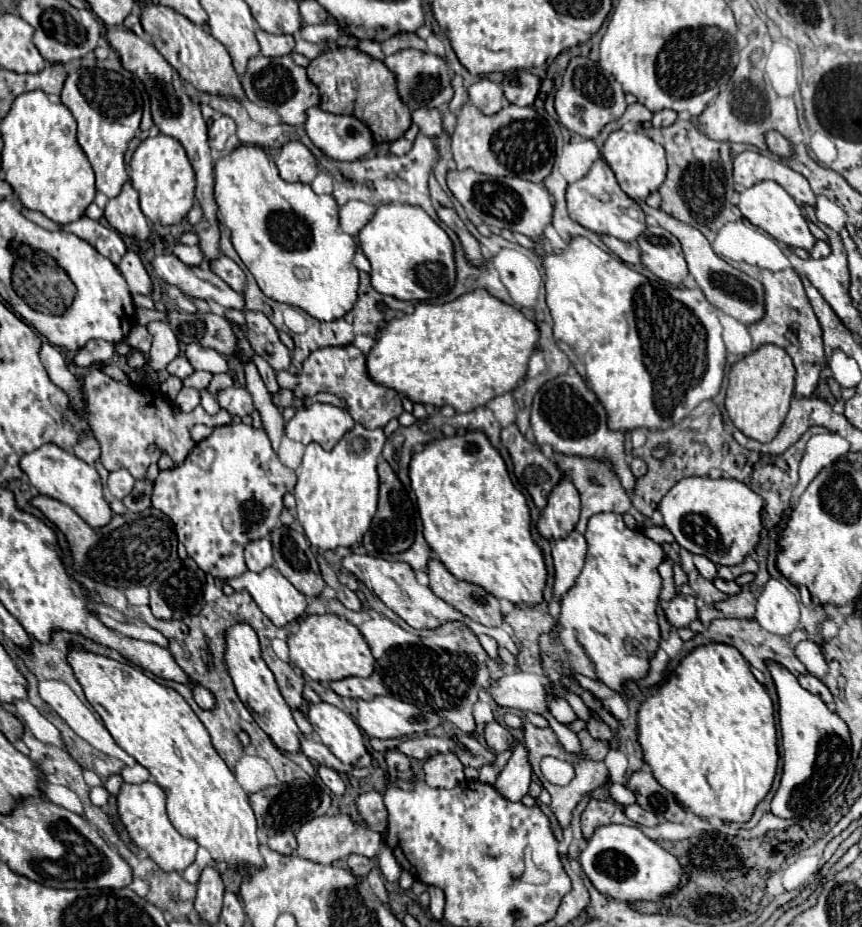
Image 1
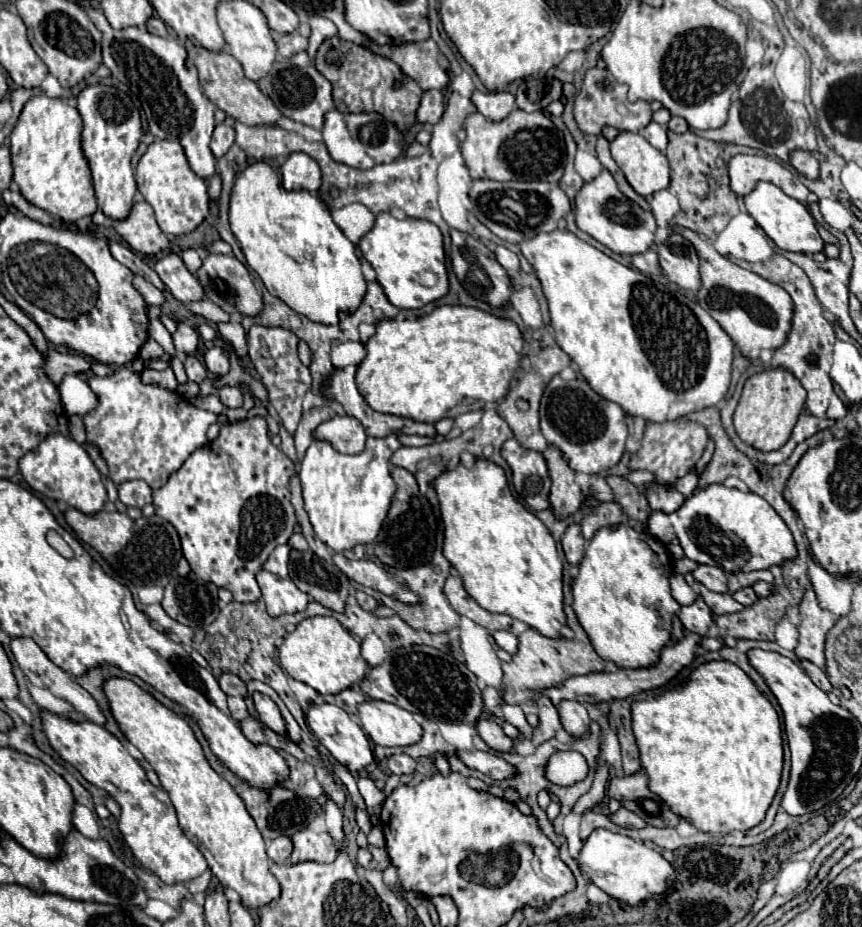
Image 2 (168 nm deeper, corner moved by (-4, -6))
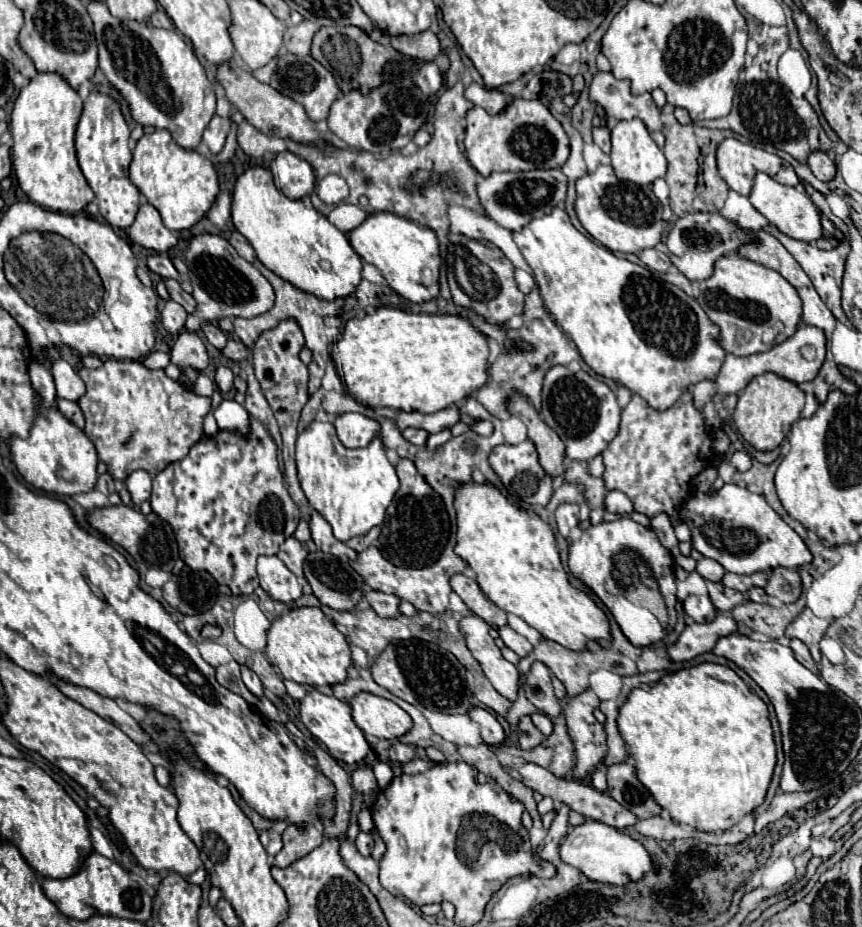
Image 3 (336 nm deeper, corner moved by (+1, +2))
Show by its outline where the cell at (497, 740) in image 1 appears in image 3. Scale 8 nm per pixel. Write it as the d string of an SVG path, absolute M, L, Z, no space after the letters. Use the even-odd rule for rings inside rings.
M472 707L468 711L468 715L480 725L480 733L482 733L482 739L486 745L502 745L504 743L504 739L506 739L504 729L492 711L482 709L482 707Z

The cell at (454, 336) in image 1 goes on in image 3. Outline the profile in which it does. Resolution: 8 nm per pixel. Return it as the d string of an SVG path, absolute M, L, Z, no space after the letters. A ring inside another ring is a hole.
M380 307L376 309L372 315L366 315L364 319L350 319L342 331L342 339L338 339L332 347L332 359L336 363L338 375L342 379L342 383L348 387L350 395L354 395L358 401L370 405L370 407L392 407L392 409L400 409L400 411L420 411L420 413L438 413L442 409L448 409L452 405L456 405L458 401L470 397L474 391L478 391L480 387L486 385L488 379L488 341L486 335L480 333L470 319L462 317L462 315L428 315L428 313L408 313L402 309L394 309L394 307Z

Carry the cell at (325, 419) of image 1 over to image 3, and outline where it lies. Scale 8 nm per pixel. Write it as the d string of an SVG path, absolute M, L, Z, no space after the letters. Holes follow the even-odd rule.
M342 413L334 419L338 439L346 447L366 447L378 435L378 423L360 413Z

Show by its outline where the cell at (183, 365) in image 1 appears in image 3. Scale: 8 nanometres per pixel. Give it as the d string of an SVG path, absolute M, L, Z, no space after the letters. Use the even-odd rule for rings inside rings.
M182 331L170 351L170 361L178 367L192 367L204 371L208 367L208 353L196 333Z

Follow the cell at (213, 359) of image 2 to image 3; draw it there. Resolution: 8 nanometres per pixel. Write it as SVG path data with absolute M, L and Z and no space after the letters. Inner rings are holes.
M228 337L228 341L226 341L226 345L224 345L224 349L220 351L226 359L232 359L232 361L242 361L242 359L246 359L246 357L250 357L250 349L246 349L238 339L234 339L234 337Z

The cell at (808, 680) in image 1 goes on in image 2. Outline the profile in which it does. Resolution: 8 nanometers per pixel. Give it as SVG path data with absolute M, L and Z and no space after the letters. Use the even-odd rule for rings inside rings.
M801 659L799 663L801 663L801 667L807 671L807 675L811 677L811 681L813 681L821 691L831 693L831 683L829 683L829 679L827 679L825 671L821 671L819 667L815 667L815 665L813 665L811 661L807 661L807 659Z

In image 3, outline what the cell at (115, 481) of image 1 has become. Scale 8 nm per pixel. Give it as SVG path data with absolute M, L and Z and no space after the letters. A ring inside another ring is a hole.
M138 469L124 483L126 483L126 489L130 491L130 497L132 497L134 505L140 505L142 501L146 501L150 497L150 491L152 491L152 477L150 477L150 473Z

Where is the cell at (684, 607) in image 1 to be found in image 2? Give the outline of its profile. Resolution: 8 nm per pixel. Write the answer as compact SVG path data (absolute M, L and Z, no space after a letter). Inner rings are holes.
M697 597L695 603L691 603L687 607L681 607L679 619L681 619L681 623L687 631L693 631L697 635L705 635L711 621L713 621L713 613L707 607L707 603L701 597Z

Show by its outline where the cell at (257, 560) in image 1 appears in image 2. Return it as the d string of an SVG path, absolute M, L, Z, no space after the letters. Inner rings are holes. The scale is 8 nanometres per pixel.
M279 545L271 557L267 559L267 563L263 565L263 569L279 575L279 577L287 577L289 575L289 553L291 553L291 547L289 545Z

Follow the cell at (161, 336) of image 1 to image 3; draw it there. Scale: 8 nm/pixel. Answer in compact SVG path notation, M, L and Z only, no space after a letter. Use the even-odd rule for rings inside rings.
M170 299L170 301L166 301L166 307L162 309L160 317L162 317L164 327L166 327L170 333L178 333L178 331L182 331L182 329L184 329L186 311L184 311L184 307L182 307L182 305L174 303L172 299Z

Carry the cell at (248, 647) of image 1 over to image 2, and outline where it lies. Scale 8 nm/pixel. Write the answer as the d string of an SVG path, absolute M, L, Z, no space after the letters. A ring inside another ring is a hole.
M255 692L253 694L253 703L255 709L257 709L257 713L259 713L259 719L261 719L269 729L273 729L275 733L279 733L279 735L285 737L285 733L287 733L287 731L285 731L285 721L283 721L283 717L281 717L279 707L275 705L275 701L271 701L266 695Z

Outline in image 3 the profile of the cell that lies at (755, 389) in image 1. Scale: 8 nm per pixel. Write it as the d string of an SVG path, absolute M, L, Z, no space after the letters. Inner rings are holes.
M762 373L754 377L738 395L734 425L754 449L772 451L774 447L780 445L780 441L788 435L790 427L798 421L802 407L804 407L804 391L796 383L776 373Z

